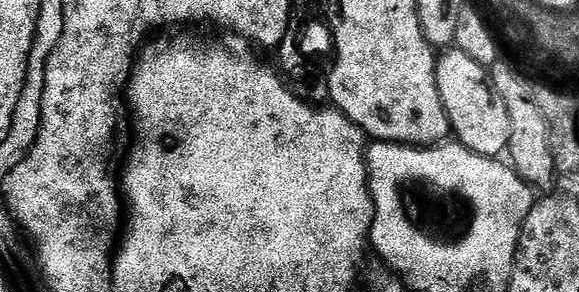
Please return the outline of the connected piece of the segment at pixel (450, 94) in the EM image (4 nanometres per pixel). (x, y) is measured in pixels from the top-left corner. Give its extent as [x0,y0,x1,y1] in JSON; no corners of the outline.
[436,47,510,158]

